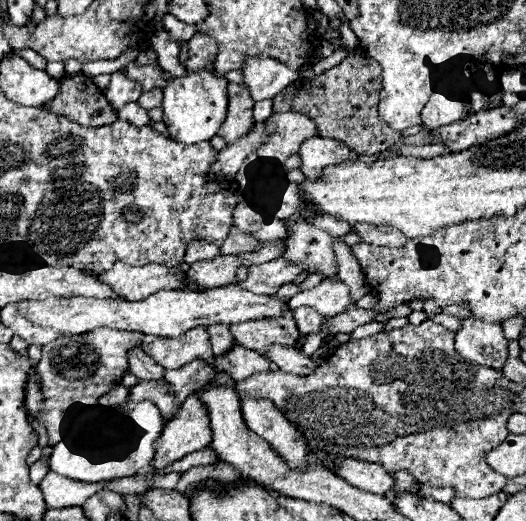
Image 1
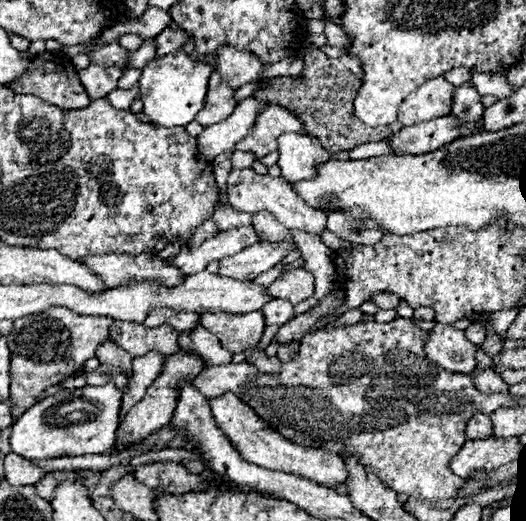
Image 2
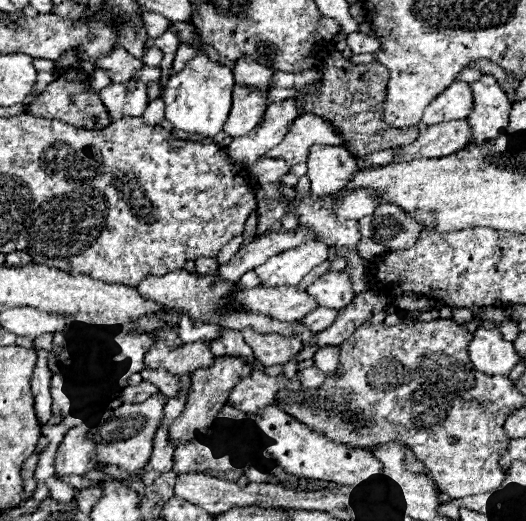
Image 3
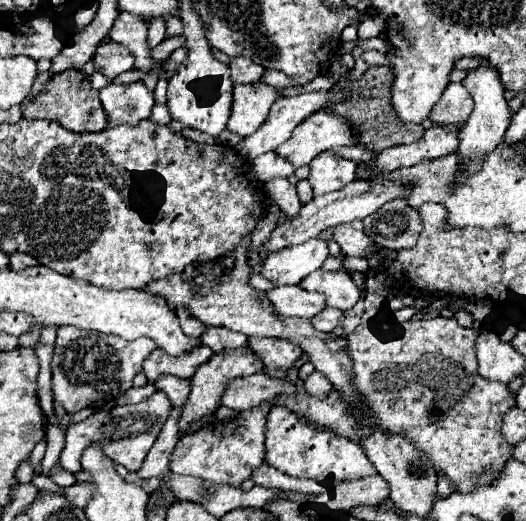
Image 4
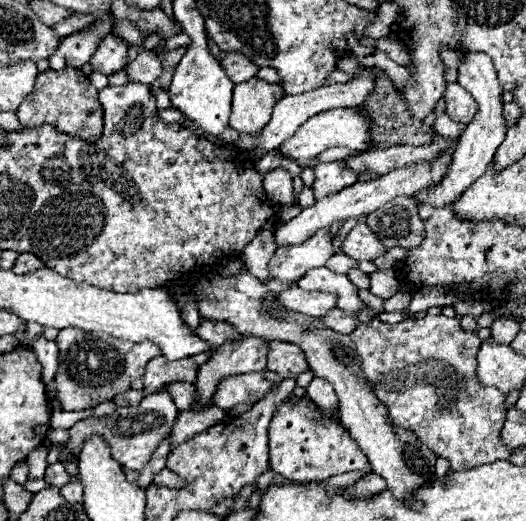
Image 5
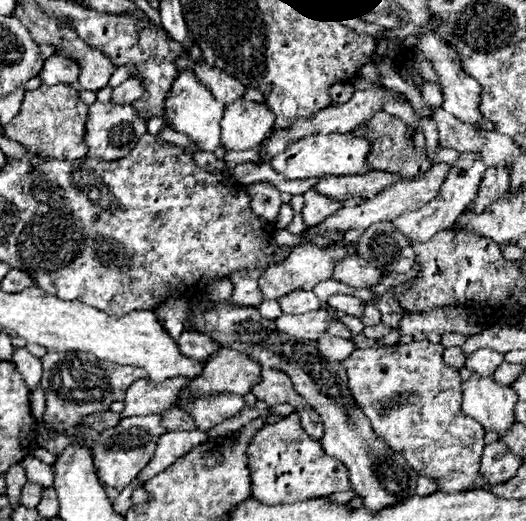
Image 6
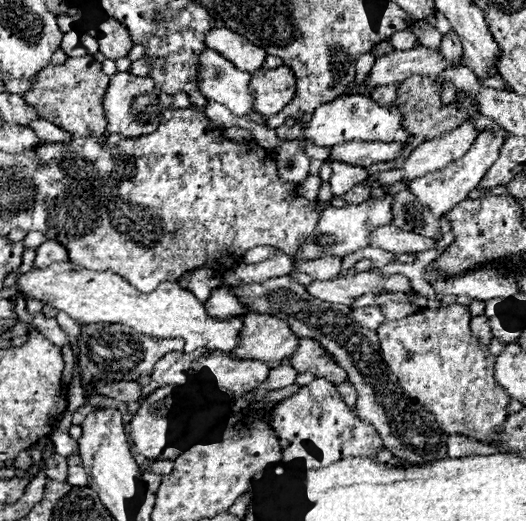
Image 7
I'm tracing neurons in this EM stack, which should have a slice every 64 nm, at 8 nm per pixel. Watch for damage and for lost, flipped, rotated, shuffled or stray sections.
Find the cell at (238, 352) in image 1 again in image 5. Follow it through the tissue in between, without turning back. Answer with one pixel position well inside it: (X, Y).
(217, 332)

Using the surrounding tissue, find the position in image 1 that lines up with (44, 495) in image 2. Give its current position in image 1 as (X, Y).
(88, 514)

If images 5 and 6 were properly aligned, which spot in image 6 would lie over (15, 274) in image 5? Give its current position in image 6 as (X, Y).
(0, 290)

